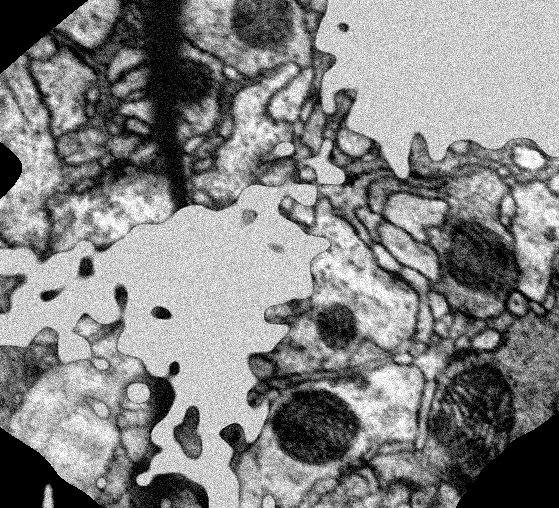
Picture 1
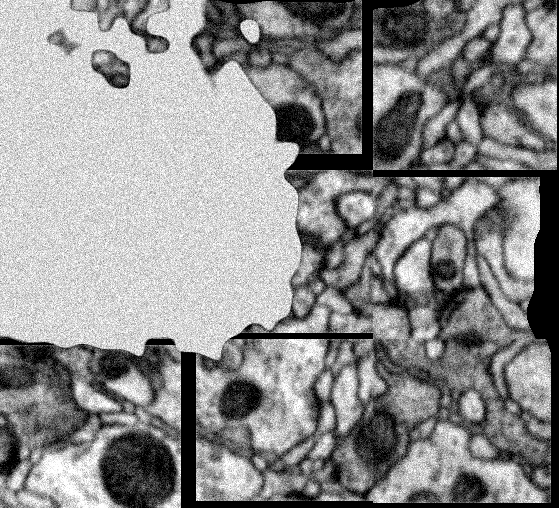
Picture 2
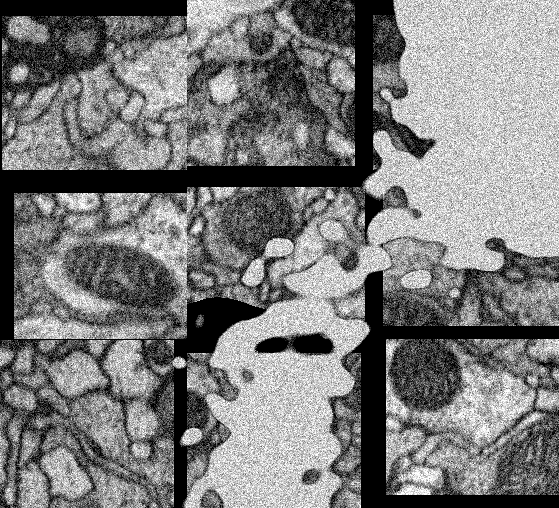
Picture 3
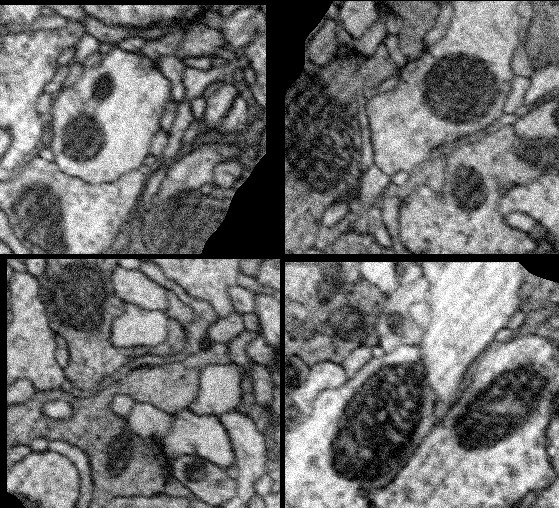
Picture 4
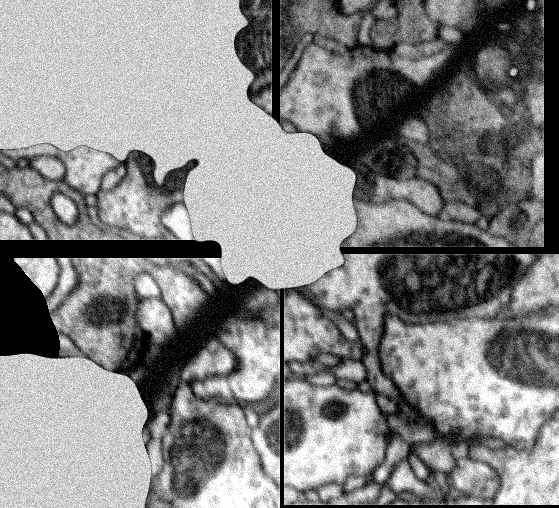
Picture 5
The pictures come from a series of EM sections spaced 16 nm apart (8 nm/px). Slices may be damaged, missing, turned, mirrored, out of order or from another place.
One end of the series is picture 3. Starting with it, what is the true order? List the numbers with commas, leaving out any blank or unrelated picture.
3, 4, 5, 1, 2

